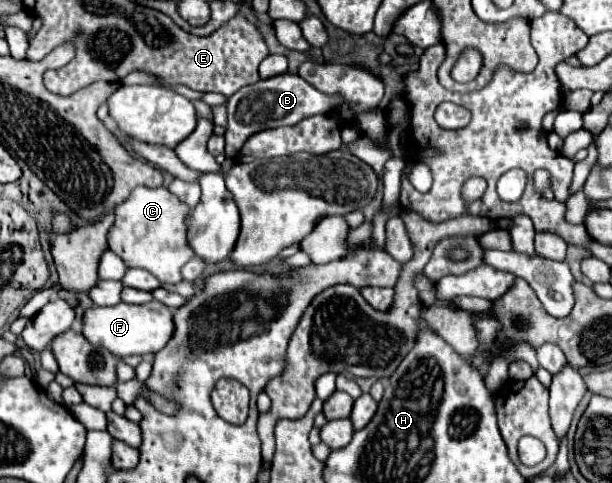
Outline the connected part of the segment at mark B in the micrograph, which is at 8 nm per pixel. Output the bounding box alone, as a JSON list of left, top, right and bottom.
[226,74,338,158]

